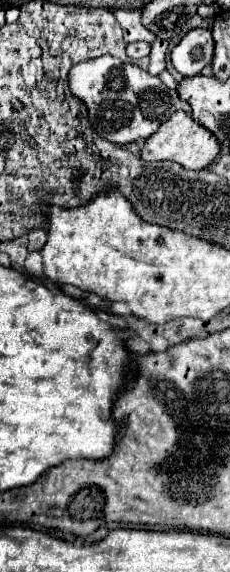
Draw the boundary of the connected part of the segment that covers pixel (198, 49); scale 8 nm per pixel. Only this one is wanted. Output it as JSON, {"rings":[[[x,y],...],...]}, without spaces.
{"rings":[[[191,29],[171,51],[171,63],[183,77],[197,75],[213,59],[213,37],[209,29]]]}

